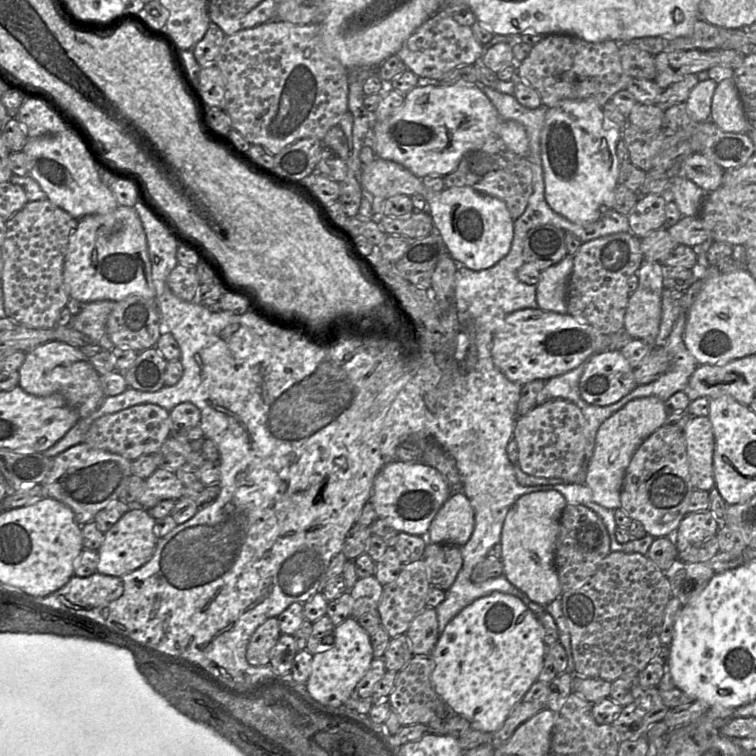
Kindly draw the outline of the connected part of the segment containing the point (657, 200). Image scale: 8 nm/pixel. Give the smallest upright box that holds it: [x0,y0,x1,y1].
[628,194,665,239]

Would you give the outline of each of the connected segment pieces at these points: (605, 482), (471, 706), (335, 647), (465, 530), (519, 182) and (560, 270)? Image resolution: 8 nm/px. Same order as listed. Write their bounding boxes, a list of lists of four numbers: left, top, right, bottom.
[[585,396,667,510],[431,592,547,734],[305,616,374,708],[422,491,474,546],[443,136,533,220],[536,255,573,314]]

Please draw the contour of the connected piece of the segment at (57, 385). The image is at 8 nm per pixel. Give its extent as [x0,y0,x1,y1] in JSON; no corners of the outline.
[18,341,105,418]

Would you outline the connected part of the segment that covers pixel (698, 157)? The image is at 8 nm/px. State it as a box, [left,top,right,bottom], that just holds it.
[682,152,724,193]

